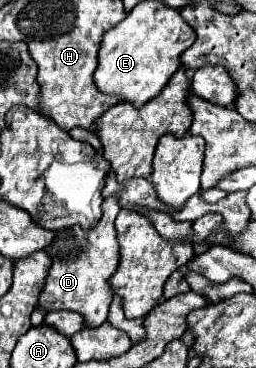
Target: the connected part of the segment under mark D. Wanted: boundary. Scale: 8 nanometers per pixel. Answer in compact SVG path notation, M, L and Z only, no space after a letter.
M106 198L102 204L102 220L92 228L90 232L84 232L78 226L72 226L66 236L66 246L80 248L80 254L68 254L68 256L52 256L52 266L48 270L48 276L44 280L44 286L38 296L38 308L52 312L52 310L72 310L78 312L84 318L84 328L98 328L106 322L112 292L108 288L108 278L118 268L118 240L114 230L114 220L120 212L118 198Z

